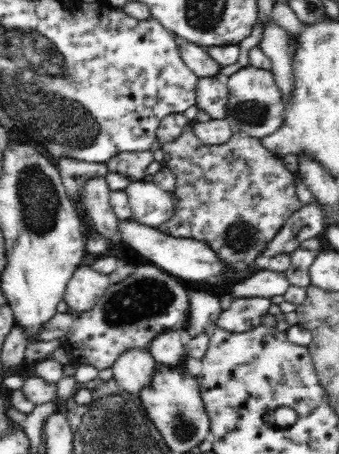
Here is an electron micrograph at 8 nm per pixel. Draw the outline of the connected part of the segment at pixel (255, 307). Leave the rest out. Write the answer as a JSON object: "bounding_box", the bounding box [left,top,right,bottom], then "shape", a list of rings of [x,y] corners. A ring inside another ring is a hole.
{"bounding_box":[217,298,273,333],"shape":[[[235,298],[228,309],[221,311],[217,327],[230,333],[253,331],[262,326],[262,318],[273,310],[271,298]]]}

